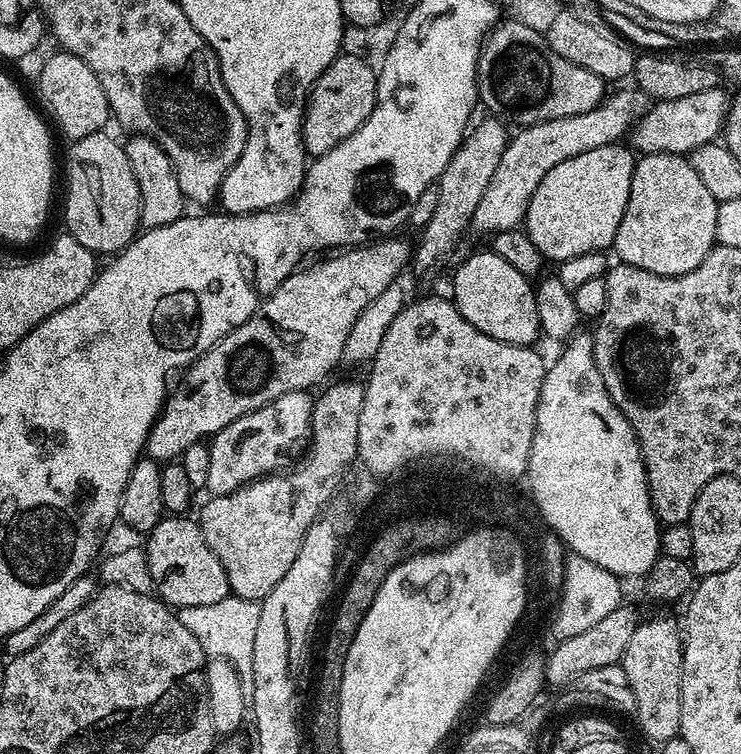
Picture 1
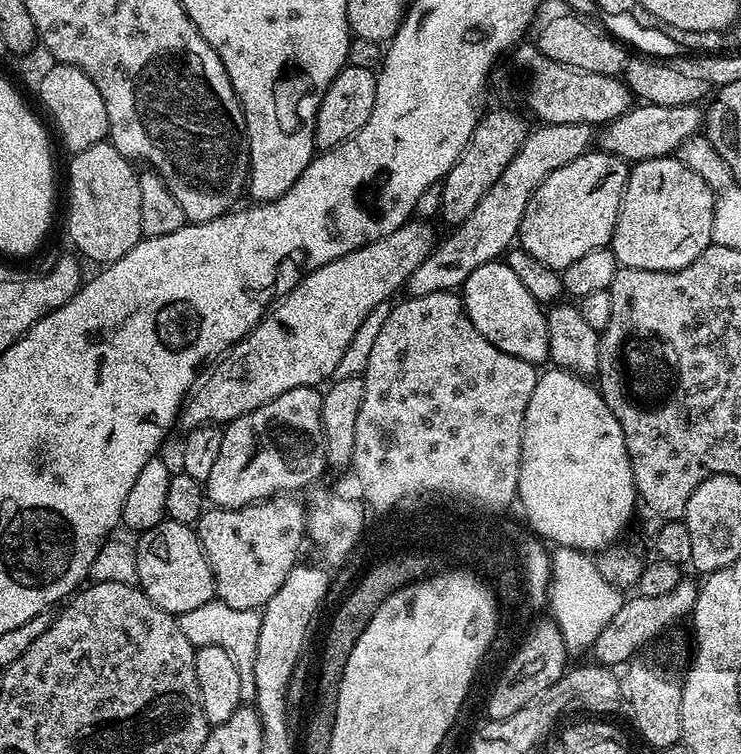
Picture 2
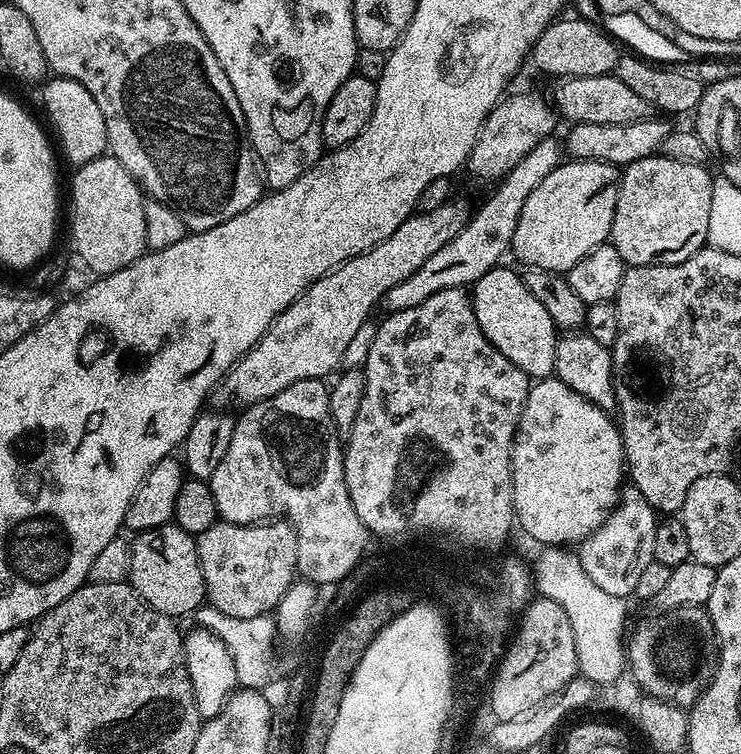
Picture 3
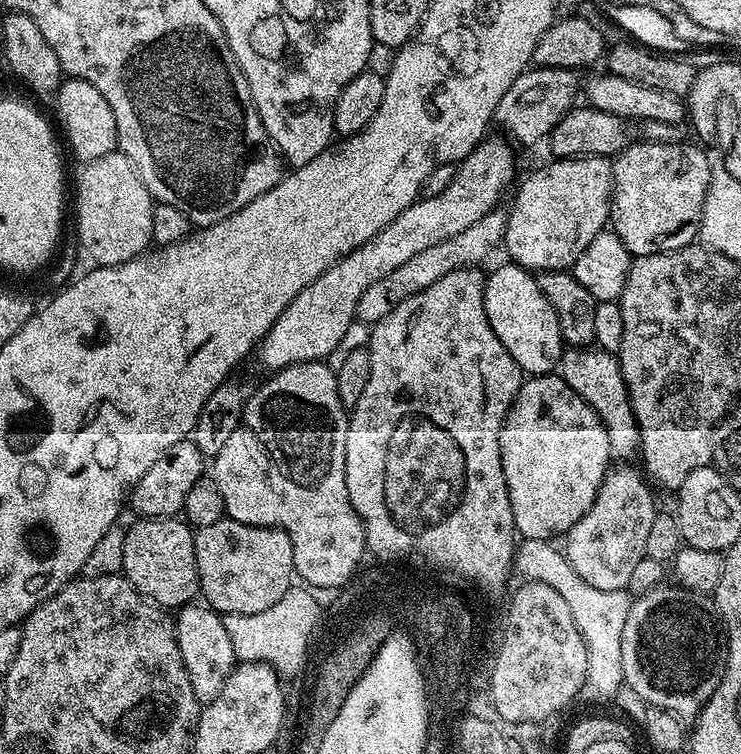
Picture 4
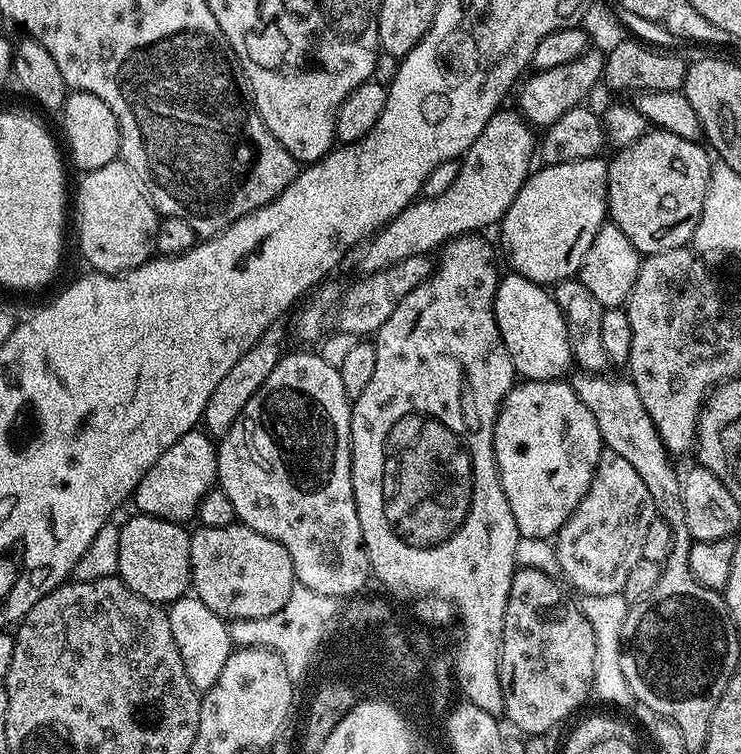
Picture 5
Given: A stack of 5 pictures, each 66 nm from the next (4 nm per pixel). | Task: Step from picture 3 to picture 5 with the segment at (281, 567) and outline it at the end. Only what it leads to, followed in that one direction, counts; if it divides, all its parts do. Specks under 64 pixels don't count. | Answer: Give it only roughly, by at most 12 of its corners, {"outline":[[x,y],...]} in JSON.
{"outline":[[235,523],[188,537],[191,591],[225,622],[282,610],[277,540]]}

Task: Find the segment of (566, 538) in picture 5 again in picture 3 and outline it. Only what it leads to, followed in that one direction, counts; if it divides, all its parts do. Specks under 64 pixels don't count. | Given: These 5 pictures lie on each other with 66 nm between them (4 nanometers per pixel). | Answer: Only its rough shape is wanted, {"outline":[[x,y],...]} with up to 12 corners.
{"outline":[[624,486],[579,541],[582,570],[631,597],[654,554],[658,513]]}

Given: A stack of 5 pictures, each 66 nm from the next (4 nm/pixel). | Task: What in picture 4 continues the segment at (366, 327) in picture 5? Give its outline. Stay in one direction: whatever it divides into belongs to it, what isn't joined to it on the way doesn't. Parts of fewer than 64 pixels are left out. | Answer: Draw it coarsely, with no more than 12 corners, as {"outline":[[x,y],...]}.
{"outline":[[507,211],[429,246],[358,298],[369,326],[456,268],[501,247]]}

